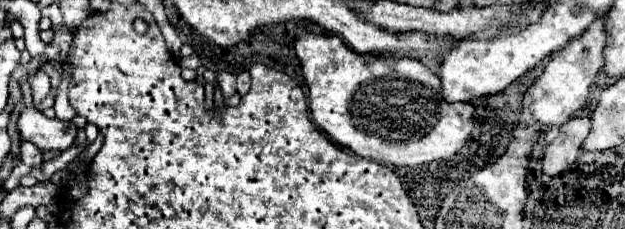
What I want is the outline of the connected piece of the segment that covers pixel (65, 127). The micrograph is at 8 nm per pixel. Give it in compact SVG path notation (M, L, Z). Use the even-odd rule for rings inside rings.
M22 107L18 117L18 129L22 139L34 143L42 151L68 149L78 133L78 127L68 121L48 119L34 107Z

